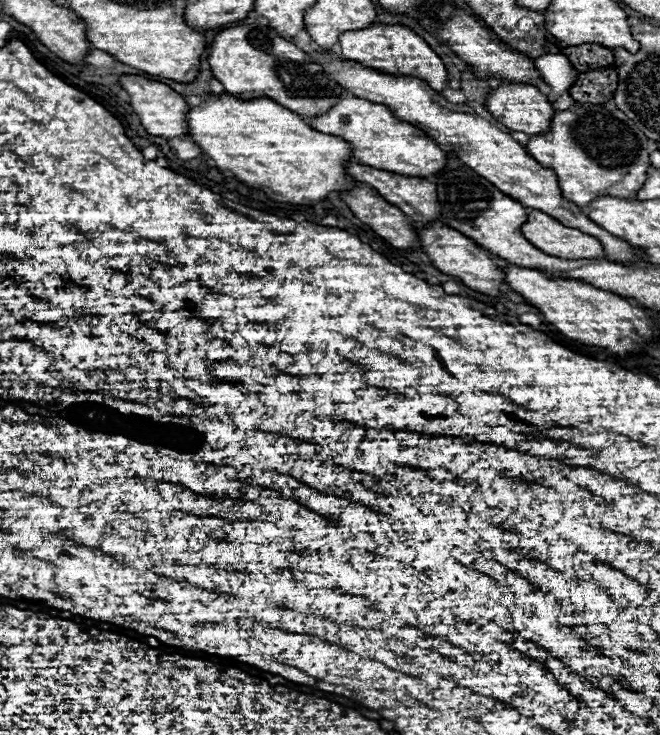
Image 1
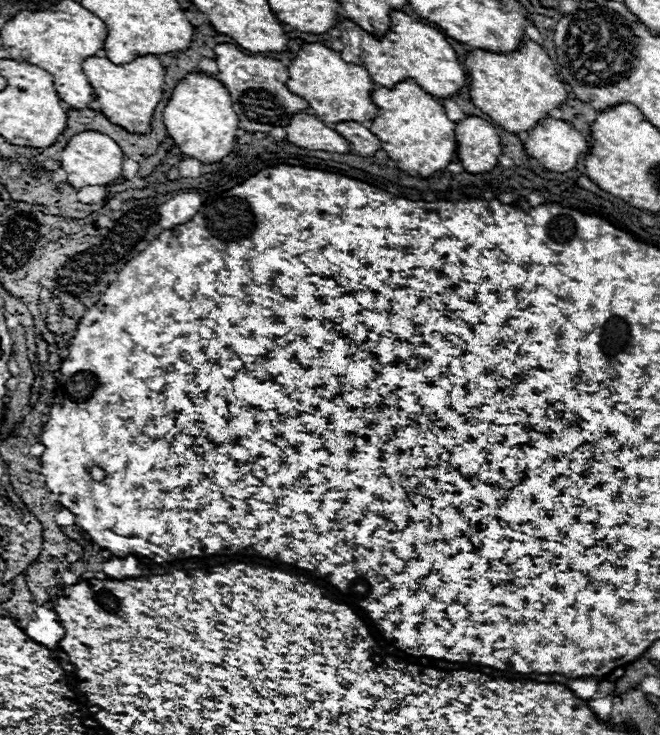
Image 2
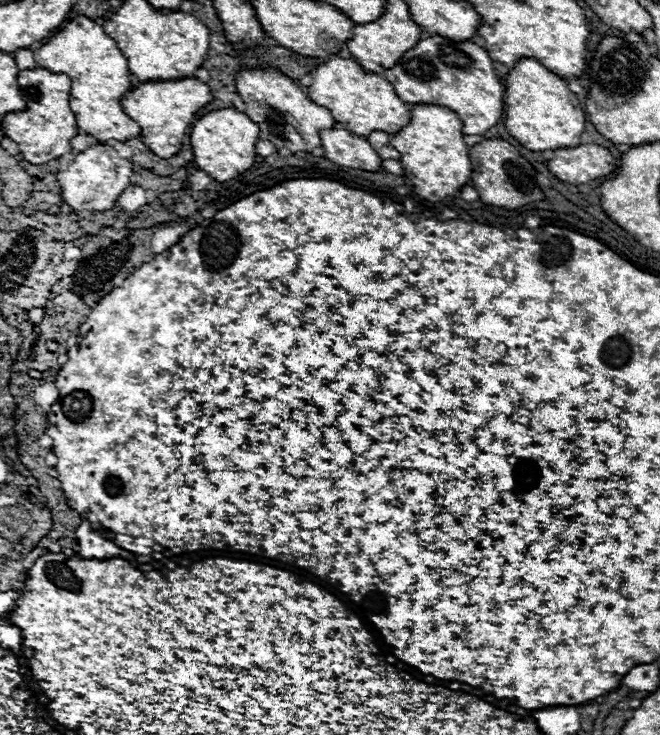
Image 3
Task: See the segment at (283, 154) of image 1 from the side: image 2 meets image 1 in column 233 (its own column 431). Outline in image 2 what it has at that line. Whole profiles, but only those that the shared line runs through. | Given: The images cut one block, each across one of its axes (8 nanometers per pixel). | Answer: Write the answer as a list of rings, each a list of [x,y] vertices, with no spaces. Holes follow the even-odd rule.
[[[402,80],[394,88],[376,88],[372,102],[378,106],[378,116],[370,122],[370,132],[378,136],[382,150],[398,162],[400,170],[410,176],[428,178],[432,172],[442,170],[454,156],[454,122],[448,120],[442,104],[424,92],[414,80]]]

